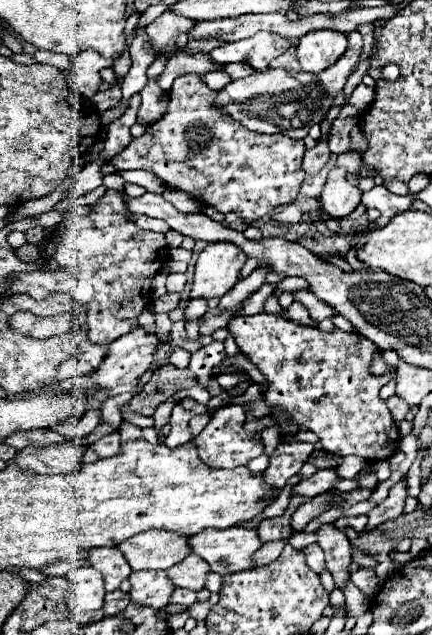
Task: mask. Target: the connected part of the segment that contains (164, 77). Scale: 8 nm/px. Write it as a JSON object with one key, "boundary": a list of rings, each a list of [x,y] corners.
{"boundary":[[[175,53],[169,59],[167,69],[161,73],[157,83],[163,91],[169,91],[173,79],[183,75],[183,73],[201,73],[201,75],[205,75],[205,73],[211,73],[211,71],[223,71],[223,67],[225,65],[213,61],[209,53]]]}

